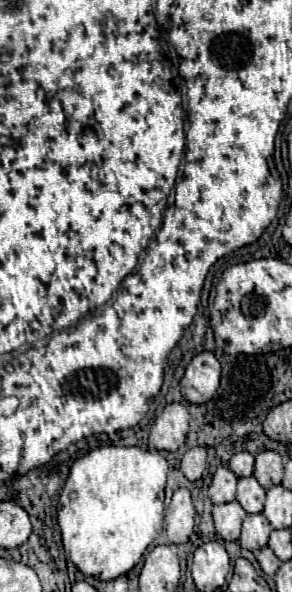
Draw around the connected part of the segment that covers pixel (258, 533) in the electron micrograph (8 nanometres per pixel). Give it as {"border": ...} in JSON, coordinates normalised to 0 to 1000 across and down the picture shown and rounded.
{"border":[[[897,867],[849,870],[836,877],[836,887],[829,887],[822,924],[849,927],[849,931],[897,927],[897,924],[911,924],[925,900],[932,900],[932,890],[925,890],[925,883],[911,880],[911,873]]]}

